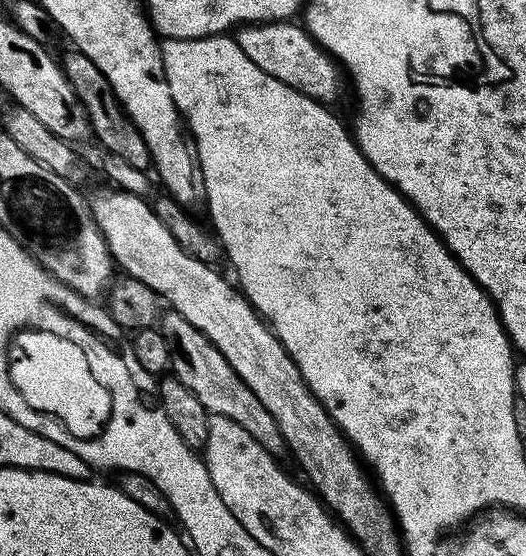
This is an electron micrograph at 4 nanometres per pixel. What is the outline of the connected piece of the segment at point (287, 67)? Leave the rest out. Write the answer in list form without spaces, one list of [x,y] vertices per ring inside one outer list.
[[[279,21],[276,23],[248,23],[239,26],[236,38],[240,49],[259,69],[264,69],[268,77],[276,77],[276,81],[284,81],[292,89],[304,93],[309,99],[315,99],[320,104],[333,104],[338,90],[344,83],[344,75],[334,56],[329,55],[318,46],[318,42],[308,34],[305,26],[294,21]]]

